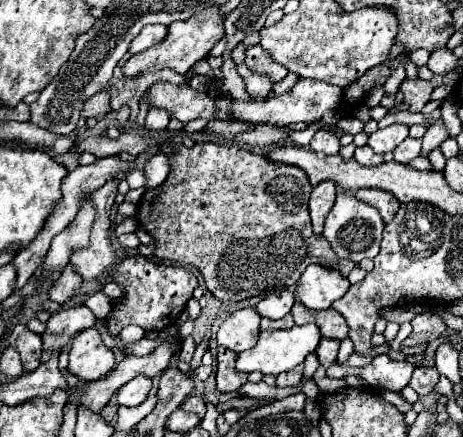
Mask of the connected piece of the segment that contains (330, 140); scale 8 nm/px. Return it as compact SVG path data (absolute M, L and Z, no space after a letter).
M317 130L317 134L309 142L311 150L323 154L337 154L339 152L339 138L331 130Z

